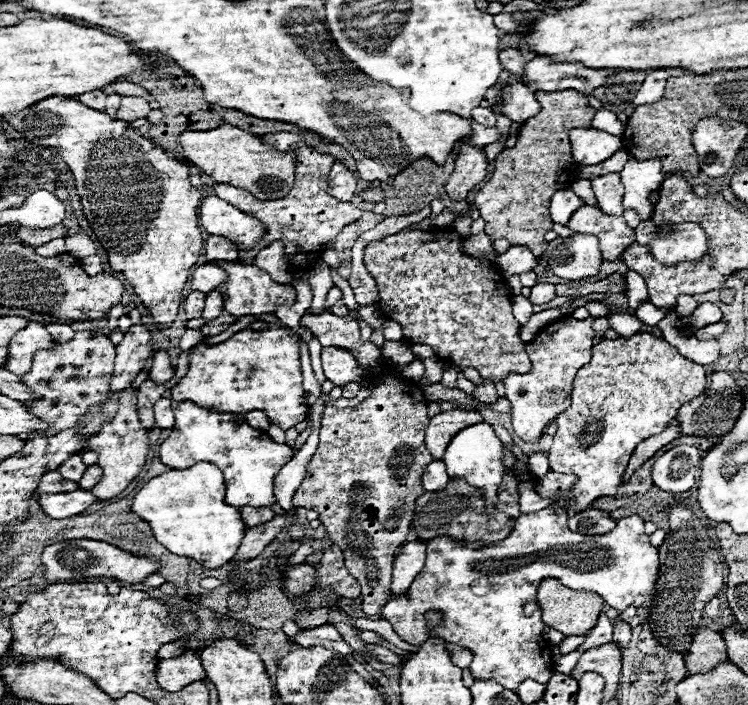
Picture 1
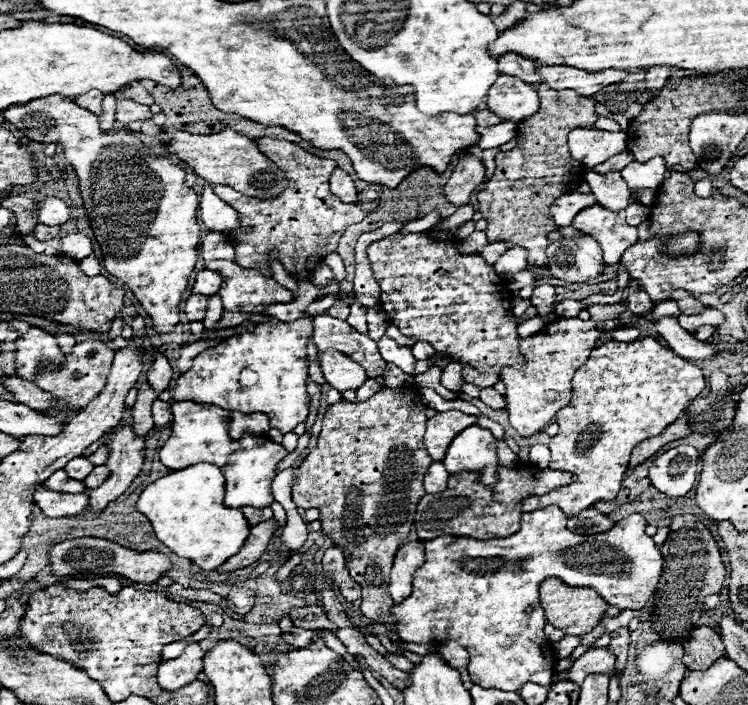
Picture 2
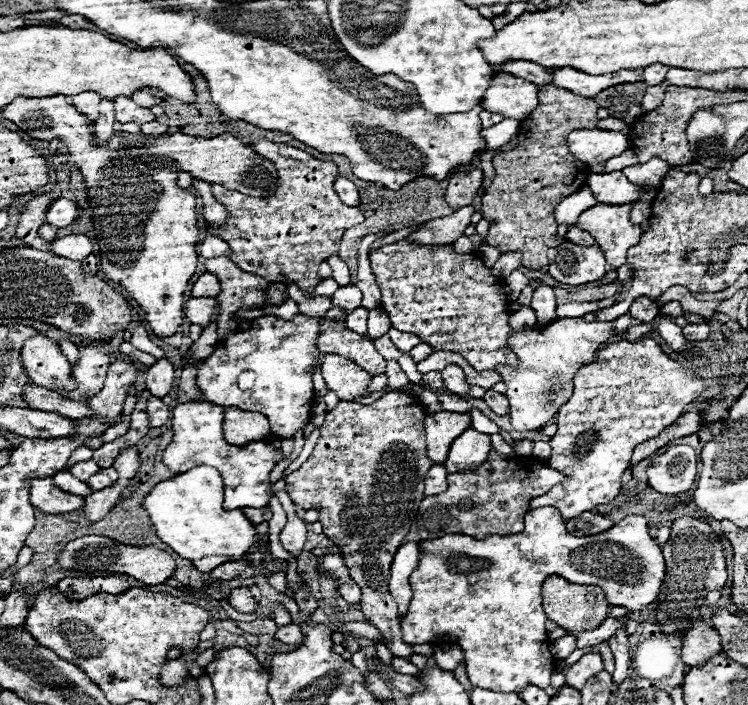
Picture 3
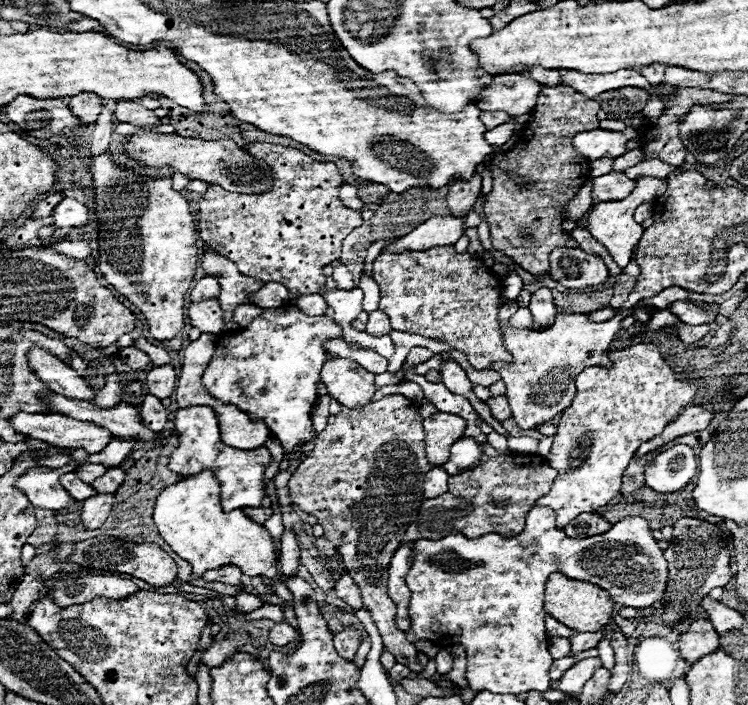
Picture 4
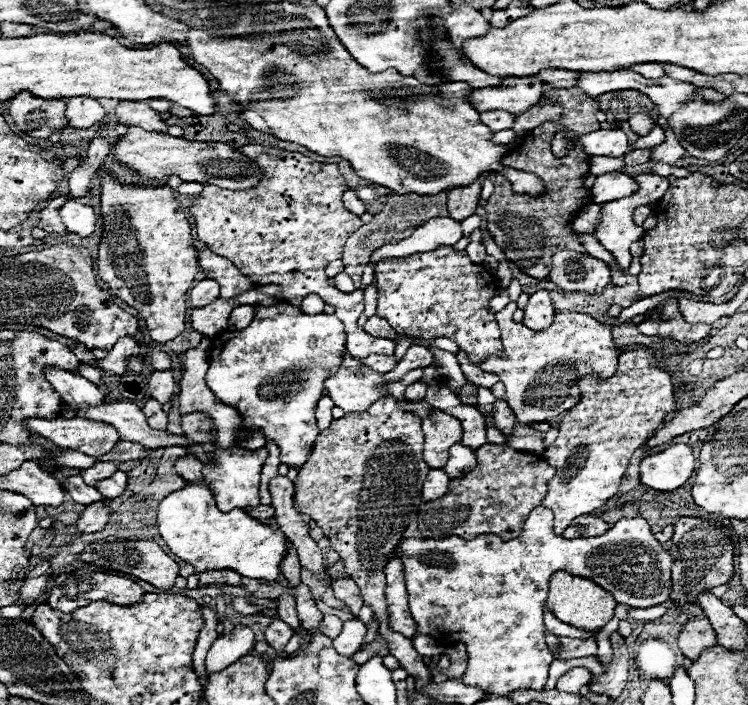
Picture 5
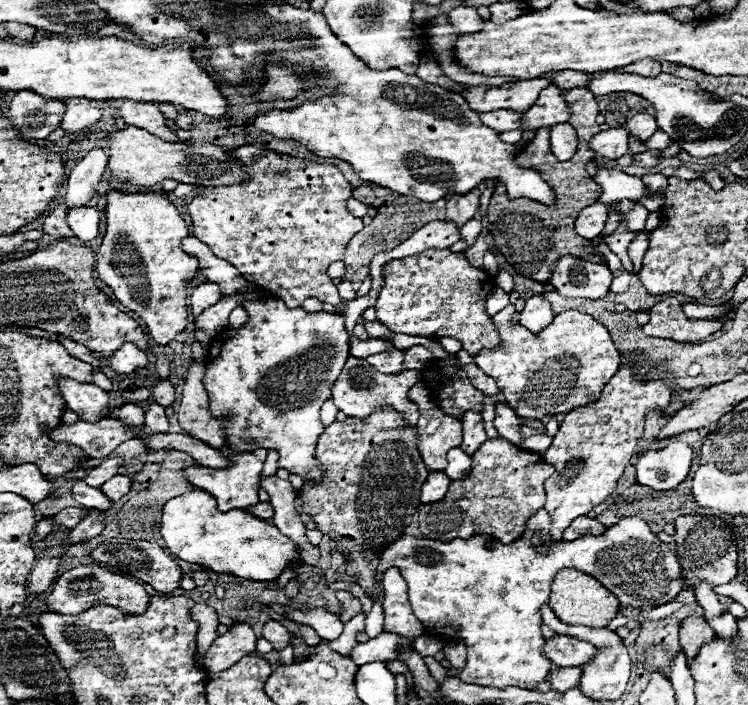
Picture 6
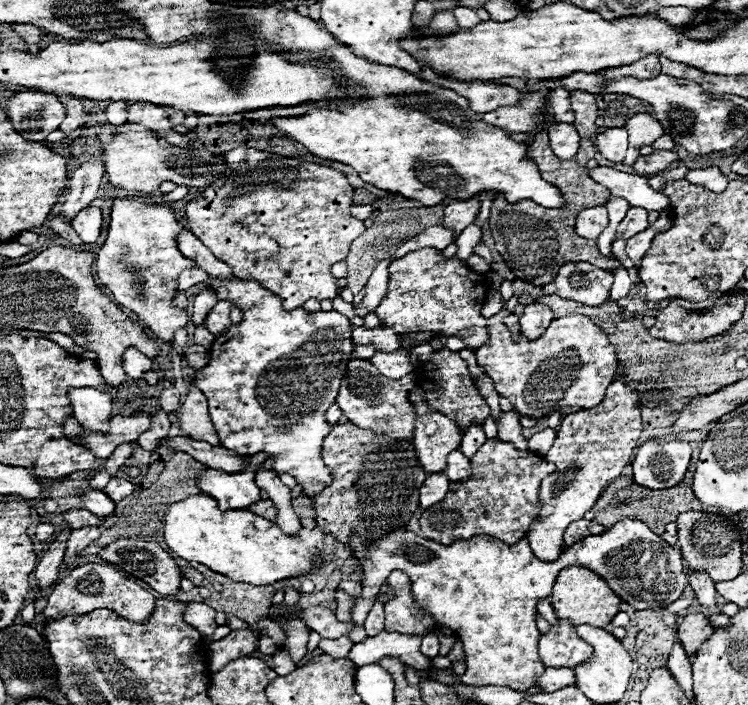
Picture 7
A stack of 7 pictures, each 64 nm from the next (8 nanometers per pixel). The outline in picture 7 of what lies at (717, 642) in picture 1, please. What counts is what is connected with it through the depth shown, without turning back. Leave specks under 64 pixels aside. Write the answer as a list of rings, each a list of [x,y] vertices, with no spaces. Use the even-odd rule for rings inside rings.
[[[698,612],[688,614],[682,620],[682,624],[678,626],[678,636],[680,636],[680,642],[688,656],[694,656],[698,652],[698,648],[710,638],[712,632],[714,632],[714,628],[710,626],[708,618]]]

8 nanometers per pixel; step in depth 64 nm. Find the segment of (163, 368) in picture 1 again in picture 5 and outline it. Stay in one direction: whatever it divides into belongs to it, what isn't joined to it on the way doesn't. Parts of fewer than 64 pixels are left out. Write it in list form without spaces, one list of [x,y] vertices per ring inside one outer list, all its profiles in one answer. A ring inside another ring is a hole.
[[[156,370],[148,378],[148,392],[150,392],[150,396],[156,398],[162,404],[172,398],[174,388],[176,388],[176,382],[174,382],[174,372],[172,370]]]

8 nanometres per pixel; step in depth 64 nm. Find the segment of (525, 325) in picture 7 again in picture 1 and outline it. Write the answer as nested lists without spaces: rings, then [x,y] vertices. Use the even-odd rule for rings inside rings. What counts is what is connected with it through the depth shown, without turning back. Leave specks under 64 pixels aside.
[[[536,284],[532,286],[532,292],[530,292],[530,302],[532,304],[546,304],[546,302],[552,302],[556,298],[556,290],[554,290],[554,284]]]

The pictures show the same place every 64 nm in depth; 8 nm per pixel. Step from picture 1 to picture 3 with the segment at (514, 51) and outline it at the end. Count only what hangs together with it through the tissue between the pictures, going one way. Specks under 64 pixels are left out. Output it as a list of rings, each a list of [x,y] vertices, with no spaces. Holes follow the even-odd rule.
[[[518,60],[518,62],[504,62],[502,72],[512,74],[512,76],[520,76],[520,78],[524,78],[528,82],[538,84],[538,86],[550,84],[550,72],[546,68],[534,64],[534,62],[522,62],[522,60]]]

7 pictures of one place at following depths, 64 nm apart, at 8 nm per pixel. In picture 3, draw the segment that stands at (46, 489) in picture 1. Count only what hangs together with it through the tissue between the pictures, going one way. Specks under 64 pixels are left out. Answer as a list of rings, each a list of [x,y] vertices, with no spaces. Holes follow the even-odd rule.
[[[66,470],[56,472],[56,474],[52,476],[52,480],[54,480],[54,484],[56,484],[60,490],[66,490],[68,494],[86,496],[86,494],[90,494],[90,492],[92,492],[92,488],[90,488],[86,482],[76,480],[76,478],[74,478],[70,472],[66,472]]]

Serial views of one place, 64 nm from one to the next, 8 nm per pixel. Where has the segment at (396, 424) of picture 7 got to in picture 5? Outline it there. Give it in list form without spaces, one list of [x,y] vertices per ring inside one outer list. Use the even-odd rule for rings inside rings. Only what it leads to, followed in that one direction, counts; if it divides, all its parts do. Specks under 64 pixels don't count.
[[[346,356],[346,358],[342,360],[342,364],[338,366],[338,370],[336,370],[332,376],[326,378],[324,386],[326,386],[328,396],[334,400],[334,404],[336,404],[338,408],[342,408],[344,412],[364,412],[364,410],[370,408],[370,404],[374,404],[374,402],[380,400],[382,396],[392,396],[392,398],[396,398],[396,400],[402,404],[402,410],[414,412],[414,414],[418,414],[418,416],[424,418],[424,416],[432,410],[432,408],[428,406],[428,402],[408,402],[408,400],[404,400],[404,388],[406,388],[408,384],[414,384],[416,380],[420,380],[420,378],[422,378],[422,372],[424,372],[424,368],[414,368],[414,370],[410,370],[402,380],[390,382],[390,384],[382,384],[382,374],[378,374],[378,372],[366,368],[358,358]]]

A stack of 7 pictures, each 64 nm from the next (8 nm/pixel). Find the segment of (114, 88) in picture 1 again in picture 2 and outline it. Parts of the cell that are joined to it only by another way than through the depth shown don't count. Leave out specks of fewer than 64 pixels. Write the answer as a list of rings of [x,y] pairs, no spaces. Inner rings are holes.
[[[134,82],[132,86],[126,86],[126,88],[122,88],[122,90],[118,90],[116,94],[114,94],[116,98],[132,98],[132,100],[138,100],[138,102],[142,102],[142,104],[146,104],[146,106],[150,106],[150,104],[154,104],[154,98],[146,92],[146,88],[144,86],[140,86],[138,82]]]

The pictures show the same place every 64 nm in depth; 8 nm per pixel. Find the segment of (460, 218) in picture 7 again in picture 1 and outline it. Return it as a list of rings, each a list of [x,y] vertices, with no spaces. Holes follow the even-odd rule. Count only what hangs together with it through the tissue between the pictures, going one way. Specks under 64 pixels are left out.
[[[462,144],[454,172],[446,182],[446,192],[452,200],[466,200],[468,192],[480,184],[488,174],[488,160],[482,148]]]

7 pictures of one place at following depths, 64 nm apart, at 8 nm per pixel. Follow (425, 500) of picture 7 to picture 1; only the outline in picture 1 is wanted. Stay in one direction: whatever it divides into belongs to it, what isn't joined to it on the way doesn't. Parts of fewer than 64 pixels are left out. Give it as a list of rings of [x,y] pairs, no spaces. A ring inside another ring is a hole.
[[[434,460],[426,466],[424,474],[422,474],[422,484],[426,492],[436,492],[442,490],[442,486],[446,486],[450,482],[450,476],[446,474],[446,466],[442,460]]]

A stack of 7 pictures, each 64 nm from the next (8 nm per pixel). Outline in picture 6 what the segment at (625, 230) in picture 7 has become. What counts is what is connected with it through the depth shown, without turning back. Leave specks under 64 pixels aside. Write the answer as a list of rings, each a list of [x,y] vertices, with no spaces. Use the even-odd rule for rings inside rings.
[[[634,206],[632,208],[632,212],[628,214],[628,228],[630,230],[644,230],[644,222],[646,222],[646,218],[648,218],[648,210],[644,208],[644,206]]]

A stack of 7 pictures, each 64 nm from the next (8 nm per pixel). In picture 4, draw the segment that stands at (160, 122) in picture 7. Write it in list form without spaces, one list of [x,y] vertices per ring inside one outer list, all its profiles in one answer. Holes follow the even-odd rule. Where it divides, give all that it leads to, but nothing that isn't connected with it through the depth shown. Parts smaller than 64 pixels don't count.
[[[118,100],[114,116],[118,122],[128,122],[128,124],[134,124],[138,128],[160,124],[160,118],[154,114],[154,110],[148,110],[134,100]]]

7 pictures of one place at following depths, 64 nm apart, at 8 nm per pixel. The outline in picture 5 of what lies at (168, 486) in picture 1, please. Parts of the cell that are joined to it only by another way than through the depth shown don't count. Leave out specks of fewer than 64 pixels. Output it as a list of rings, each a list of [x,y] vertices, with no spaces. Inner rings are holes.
[[[188,482],[182,490],[170,492],[158,506],[156,524],[168,548],[176,556],[192,564],[196,568],[196,574],[204,570],[236,570],[238,574],[248,578],[274,580],[280,573],[280,562],[286,555],[286,536],[283,532],[256,522],[240,508],[220,512],[216,508],[214,492],[204,482]],[[254,564],[258,564],[258,574]]]

